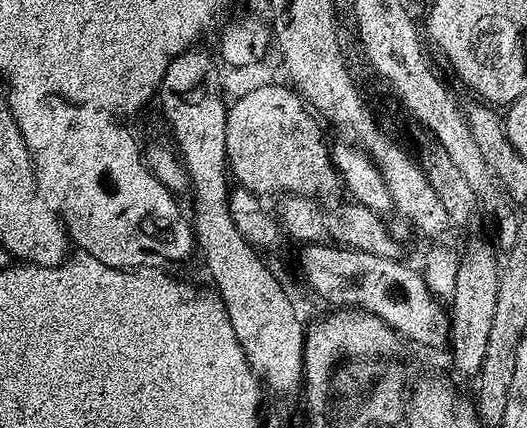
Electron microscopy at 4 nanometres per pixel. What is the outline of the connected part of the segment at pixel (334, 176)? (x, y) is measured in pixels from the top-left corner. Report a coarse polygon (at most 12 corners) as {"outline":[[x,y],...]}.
{"outline":[[283,84],[228,107],[238,187],[320,202],[341,192],[320,121]]}

